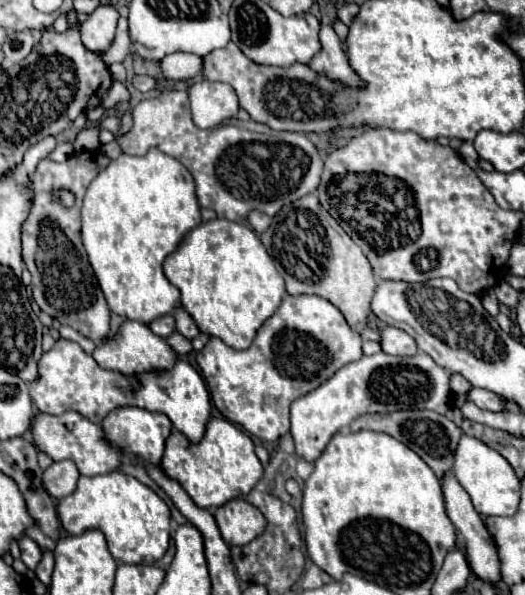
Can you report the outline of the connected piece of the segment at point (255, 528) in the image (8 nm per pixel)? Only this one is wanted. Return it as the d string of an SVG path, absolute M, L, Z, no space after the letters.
M242 497L230 499L222 507L218 507L214 519L218 523L224 541L230 547L250 543L266 527L266 519L262 517L262 513Z

